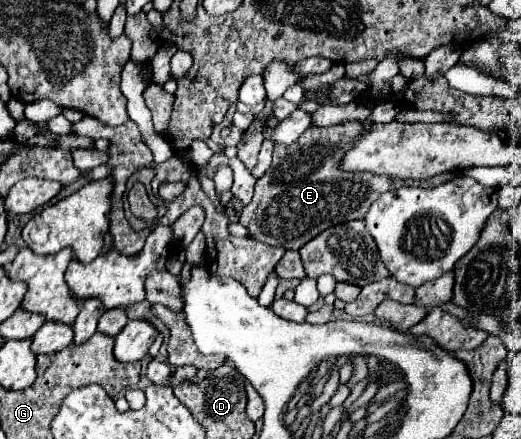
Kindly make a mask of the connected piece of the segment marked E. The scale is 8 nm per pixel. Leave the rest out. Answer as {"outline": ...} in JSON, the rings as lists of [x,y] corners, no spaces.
{"outline":[[[343,121],[333,127],[309,127],[299,141],[295,141],[291,147],[275,147],[273,151],[273,163],[271,167],[259,177],[255,183],[255,195],[249,207],[245,207],[239,215],[239,223],[249,229],[251,237],[267,243],[267,245],[279,245],[285,249],[301,249],[307,241],[311,241],[315,235],[325,231],[327,227],[351,221],[351,219],[363,219],[369,205],[383,193],[401,187],[401,179],[393,179],[387,175],[373,175],[373,173],[351,173],[341,169],[341,159],[345,151],[351,149],[351,143],[367,131],[371,131],[373,125],[367,121]]]}

